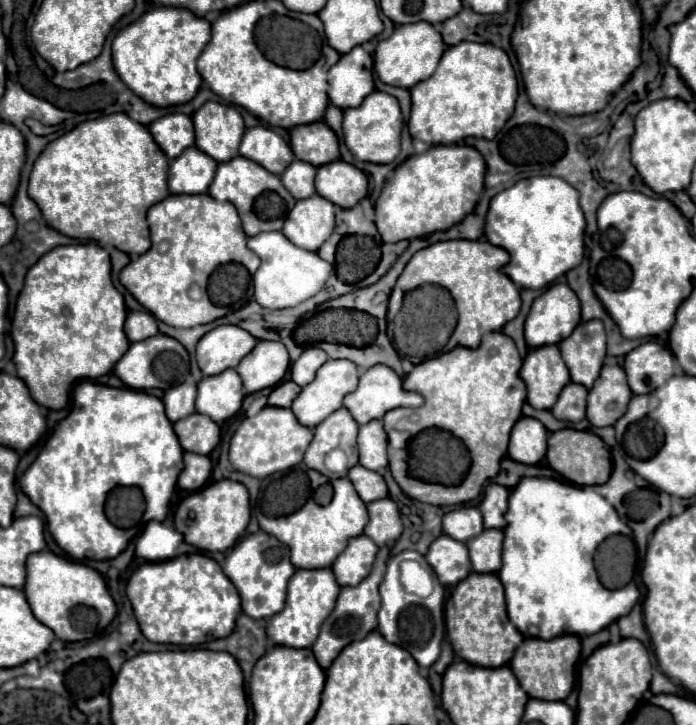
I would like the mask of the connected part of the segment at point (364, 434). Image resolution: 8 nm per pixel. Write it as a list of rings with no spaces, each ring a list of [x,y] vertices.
[[[369,421],[359,427],[359,463],[365,469],[379,471],[387,467],[387,433],[381,421]]]

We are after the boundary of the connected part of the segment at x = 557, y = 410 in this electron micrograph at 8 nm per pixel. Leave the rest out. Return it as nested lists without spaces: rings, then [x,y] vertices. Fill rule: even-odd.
[[[577,383],[565,385],[561,391],[555,407],[551,413],[559,421],[569,421],[569,423],[579,423],[585,417],[585,405],[587,405],[587,389]]]

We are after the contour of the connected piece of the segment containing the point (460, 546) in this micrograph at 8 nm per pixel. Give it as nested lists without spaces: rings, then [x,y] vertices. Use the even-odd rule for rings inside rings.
[[[449,535],[437,537],[437,541],[433,541],[433,545],[429,547],[425,559],[445,587],[455,587],[471,573],[467,545],[451,539]]]

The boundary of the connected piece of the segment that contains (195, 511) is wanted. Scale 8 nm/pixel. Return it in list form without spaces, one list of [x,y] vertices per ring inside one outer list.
[[[223,479],[185,497],[175,511],[175,527],[185,537],[185,543],[201,551],[227,551],[247,529],[249,515],[247,487],[237,481]]]

